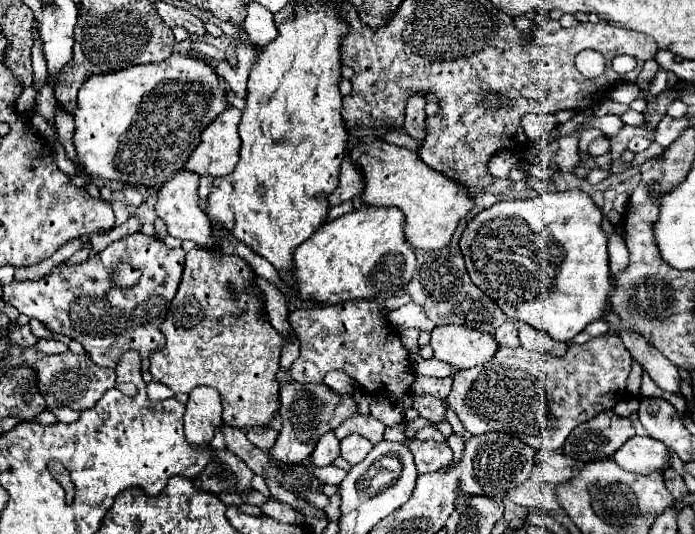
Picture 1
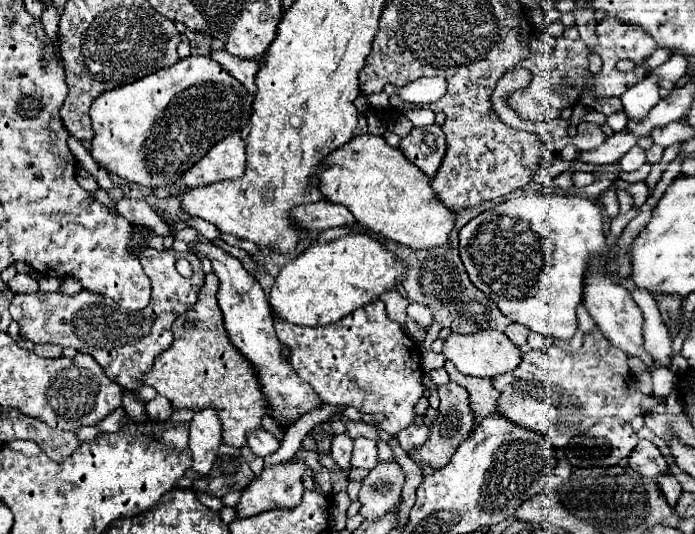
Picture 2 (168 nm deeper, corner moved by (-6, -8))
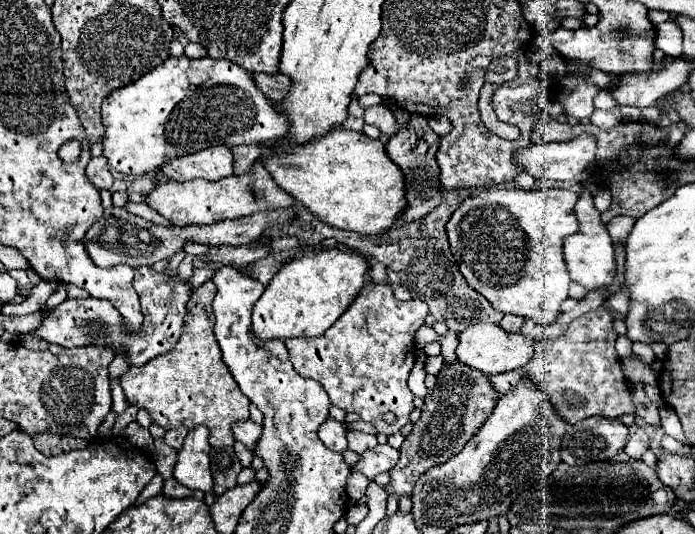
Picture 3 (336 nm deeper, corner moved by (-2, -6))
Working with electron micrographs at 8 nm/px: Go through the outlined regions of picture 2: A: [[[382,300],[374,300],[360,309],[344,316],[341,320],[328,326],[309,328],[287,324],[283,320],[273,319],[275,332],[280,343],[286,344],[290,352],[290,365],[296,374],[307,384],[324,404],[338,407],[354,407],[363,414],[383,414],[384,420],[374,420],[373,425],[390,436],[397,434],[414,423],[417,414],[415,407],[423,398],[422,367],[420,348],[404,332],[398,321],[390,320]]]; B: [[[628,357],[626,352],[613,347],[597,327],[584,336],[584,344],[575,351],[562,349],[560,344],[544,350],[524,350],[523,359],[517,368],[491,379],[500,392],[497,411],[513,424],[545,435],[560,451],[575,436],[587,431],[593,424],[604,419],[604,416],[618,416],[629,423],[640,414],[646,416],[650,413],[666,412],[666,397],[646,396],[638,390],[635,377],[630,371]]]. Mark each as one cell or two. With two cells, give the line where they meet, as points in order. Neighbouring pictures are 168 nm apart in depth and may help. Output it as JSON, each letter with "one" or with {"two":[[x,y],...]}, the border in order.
{"A":"one","B":"one"}

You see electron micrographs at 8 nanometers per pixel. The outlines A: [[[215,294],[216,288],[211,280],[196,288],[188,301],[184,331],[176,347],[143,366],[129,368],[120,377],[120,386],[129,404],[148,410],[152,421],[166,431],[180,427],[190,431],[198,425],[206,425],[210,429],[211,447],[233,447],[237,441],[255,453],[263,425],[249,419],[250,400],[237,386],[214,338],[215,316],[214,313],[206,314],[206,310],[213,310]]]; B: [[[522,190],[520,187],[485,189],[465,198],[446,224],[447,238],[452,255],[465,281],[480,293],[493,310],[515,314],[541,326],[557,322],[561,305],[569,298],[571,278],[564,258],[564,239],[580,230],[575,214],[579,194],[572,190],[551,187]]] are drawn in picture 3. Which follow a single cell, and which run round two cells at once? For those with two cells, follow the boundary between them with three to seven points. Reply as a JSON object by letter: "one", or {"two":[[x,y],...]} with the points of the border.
{"A":{"two":[[248,419],[236,421],[231,426],[232,436],[235,440]]},"B":"one"}

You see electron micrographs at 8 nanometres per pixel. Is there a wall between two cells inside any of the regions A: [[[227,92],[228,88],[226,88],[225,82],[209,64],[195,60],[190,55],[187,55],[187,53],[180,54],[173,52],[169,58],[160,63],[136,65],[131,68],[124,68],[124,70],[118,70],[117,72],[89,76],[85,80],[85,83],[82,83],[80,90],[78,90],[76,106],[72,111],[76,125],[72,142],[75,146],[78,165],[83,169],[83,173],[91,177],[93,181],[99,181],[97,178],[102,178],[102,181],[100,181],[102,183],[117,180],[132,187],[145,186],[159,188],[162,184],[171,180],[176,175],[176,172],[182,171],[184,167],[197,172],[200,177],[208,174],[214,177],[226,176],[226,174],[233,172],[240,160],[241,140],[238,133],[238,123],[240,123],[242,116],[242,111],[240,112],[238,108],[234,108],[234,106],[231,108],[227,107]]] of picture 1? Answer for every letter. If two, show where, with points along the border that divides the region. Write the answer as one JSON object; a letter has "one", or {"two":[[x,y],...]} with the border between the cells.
{"A":{"two":[[227,107],[201,132],[198,144],[189,154],[185,166]]}}

